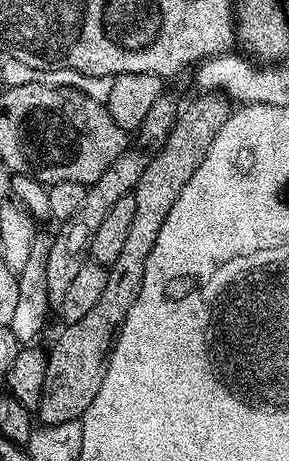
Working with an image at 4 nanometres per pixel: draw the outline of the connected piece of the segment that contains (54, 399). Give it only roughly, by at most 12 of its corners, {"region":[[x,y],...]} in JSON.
{"region":[[202,97],[153,152],[92,313],[49,348],[39,424],[81,420],[148,253],[231,104]]}

